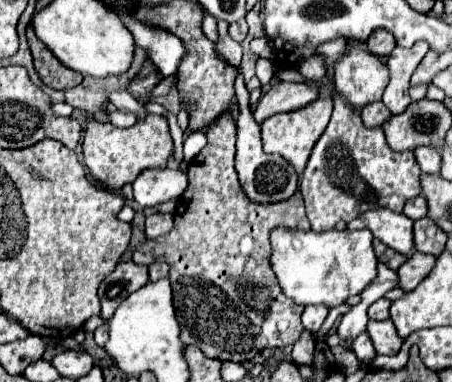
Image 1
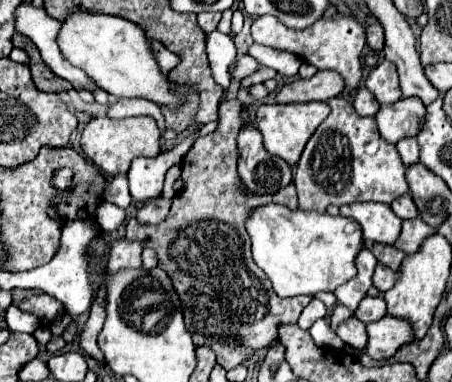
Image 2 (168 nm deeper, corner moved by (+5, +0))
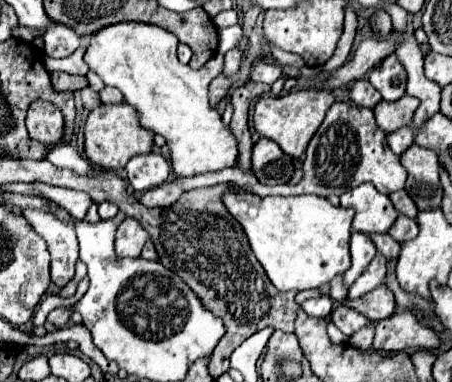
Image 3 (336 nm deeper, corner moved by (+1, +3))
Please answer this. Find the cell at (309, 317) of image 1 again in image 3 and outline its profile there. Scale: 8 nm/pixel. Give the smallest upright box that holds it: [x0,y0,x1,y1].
[303,295,333,319]

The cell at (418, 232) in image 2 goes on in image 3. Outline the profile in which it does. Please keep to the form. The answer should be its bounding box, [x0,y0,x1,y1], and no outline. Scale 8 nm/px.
[389,215,417,243]

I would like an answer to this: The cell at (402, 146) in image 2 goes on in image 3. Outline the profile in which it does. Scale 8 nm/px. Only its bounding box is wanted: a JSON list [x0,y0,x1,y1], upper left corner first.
[387,127,413,155]

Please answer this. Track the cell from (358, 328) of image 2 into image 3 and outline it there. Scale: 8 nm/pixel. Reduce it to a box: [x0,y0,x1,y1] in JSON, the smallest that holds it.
[331,305,369,337]

